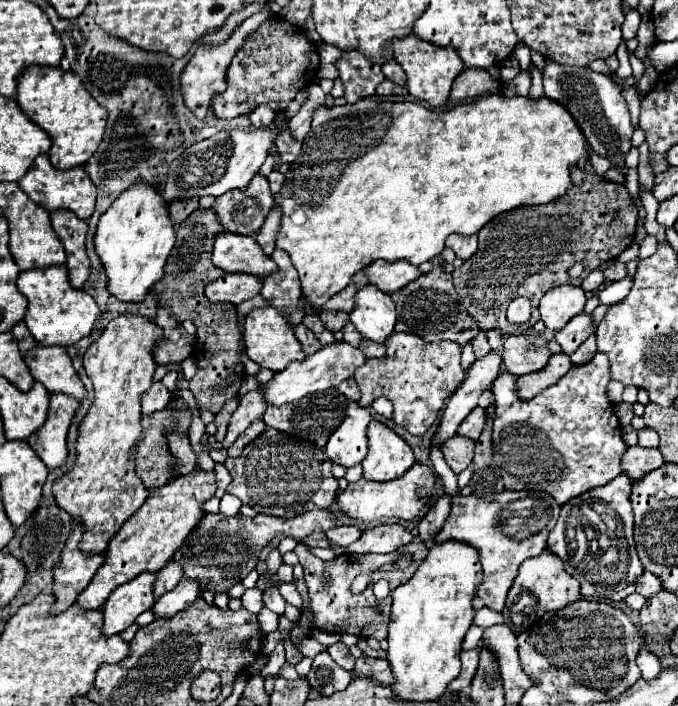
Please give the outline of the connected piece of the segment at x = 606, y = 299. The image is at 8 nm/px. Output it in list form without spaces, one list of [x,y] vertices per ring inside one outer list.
[[[626,276],[626,278],[620,280],[620,282],[612,282],[612,284],[608,284],[606,288],[600,290],[598,298],[602,300],[602,304],[612,306],[612,304],[616,304],[618,300],[624,300],[624,298],[628,296],[628,292],[630,292],[630,288],[632,288],[632,282],[634,282],[634,276]]]

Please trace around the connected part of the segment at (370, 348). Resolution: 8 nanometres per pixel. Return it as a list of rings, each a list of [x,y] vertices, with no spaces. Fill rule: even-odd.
[[[362,340],[360,342],[360,350],[364,352],[366,358],[380,358],[384,356],[384,344],[378,344],[378,342],[372,342],[372,340]]]

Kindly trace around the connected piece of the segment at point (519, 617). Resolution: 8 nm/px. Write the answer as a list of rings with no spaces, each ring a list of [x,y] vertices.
[[[546,550],[546,552],[542,552],[542,556],[522,562],[522,568],[506,598],[506,608],[502,612],[504,624],[514,626],[516,630],[528,628],[534,622],[538,622],[544,612],[558,612],[580,598],[582,596],[580,596],[578,580],[574,576],[566,574],[566,570],[562,568],[562,560],[558,560],[558,556],[554,556],[550,550]]]

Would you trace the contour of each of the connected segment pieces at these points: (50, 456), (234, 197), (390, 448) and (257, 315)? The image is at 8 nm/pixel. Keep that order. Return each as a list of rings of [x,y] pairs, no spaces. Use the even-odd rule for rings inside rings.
[[[50,394],[48,418],[42,424],[42,428],[38,428],[38,432],[34,432],[28,438],[28,444],[34,448],[34,452],[48,468],[58,468],[68,458],[66,434],[78,406],[80,402],[72,396]]]
[[[256,174],[246,192],[226,192],[226,196],[216,198],[212,210],[226,232],[254,236],[262,228],[272,206],[274,196],[268,188],[268,180]]]
[[[372,420],[368,424],[368,454],[362,460],[362,476],[372,482],[388,482],[400,478],[412,464],[412,448],[388,426]]]
[[[272,306],[266,308],[256,308],[246,316],[246,332],[244,332],[244,342],[246,342],[246,354],[250,360],[254,360],[260,368],[268,368],[274,372],[280,372],[282,368],[286,368],[286,364],[298,360],[302,362],[306,358],[302,346],[298,344],[292,326],[280,316],[280,312]]]

